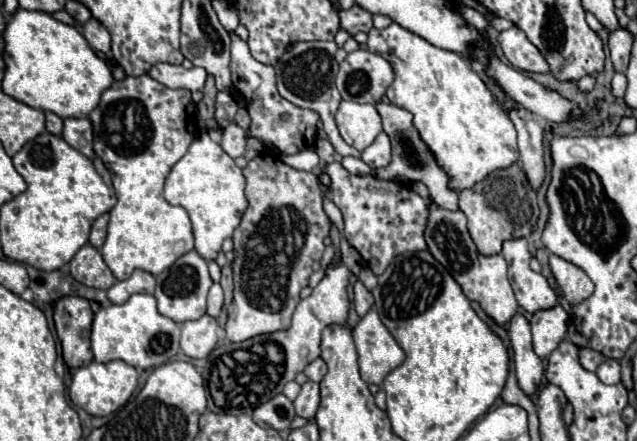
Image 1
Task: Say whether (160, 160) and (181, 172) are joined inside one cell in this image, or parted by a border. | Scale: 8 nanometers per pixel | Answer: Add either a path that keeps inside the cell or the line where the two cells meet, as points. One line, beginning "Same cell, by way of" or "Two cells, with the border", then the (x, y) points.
Two cells, with the border (187, 212), (183, 207), (170, 205), (164, 199), (163, 192), (166, 177), (170, 174), (172, 167), (188, 152), (193, 140), (198, 136)

